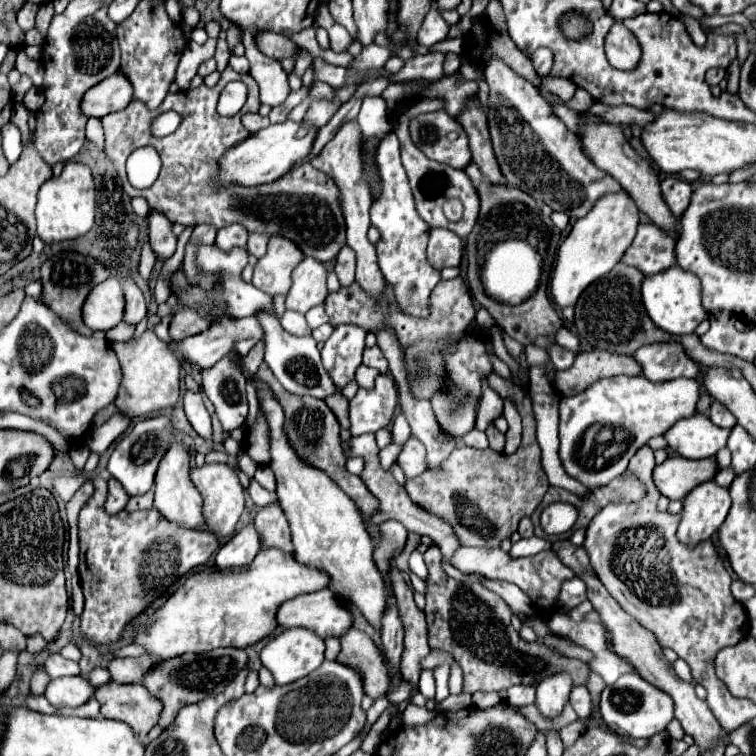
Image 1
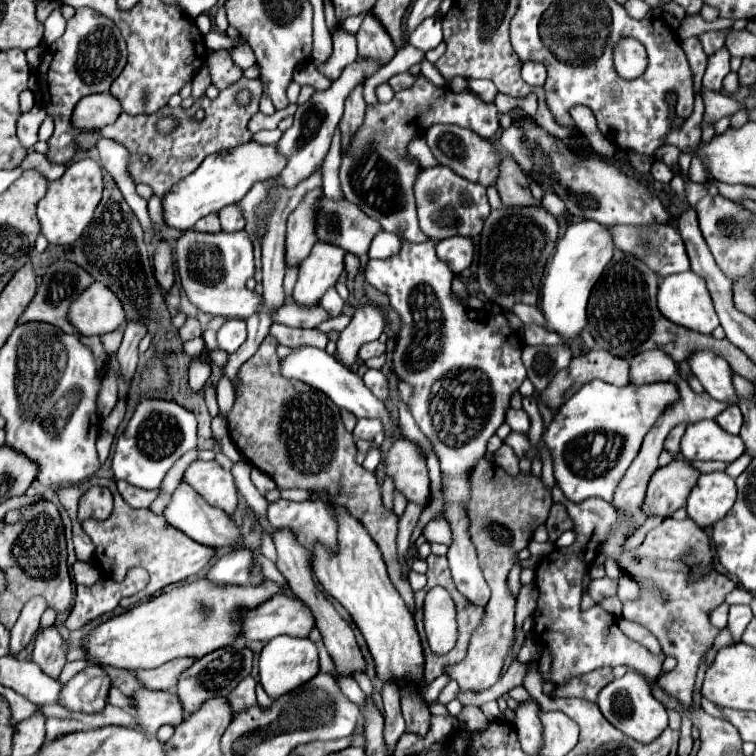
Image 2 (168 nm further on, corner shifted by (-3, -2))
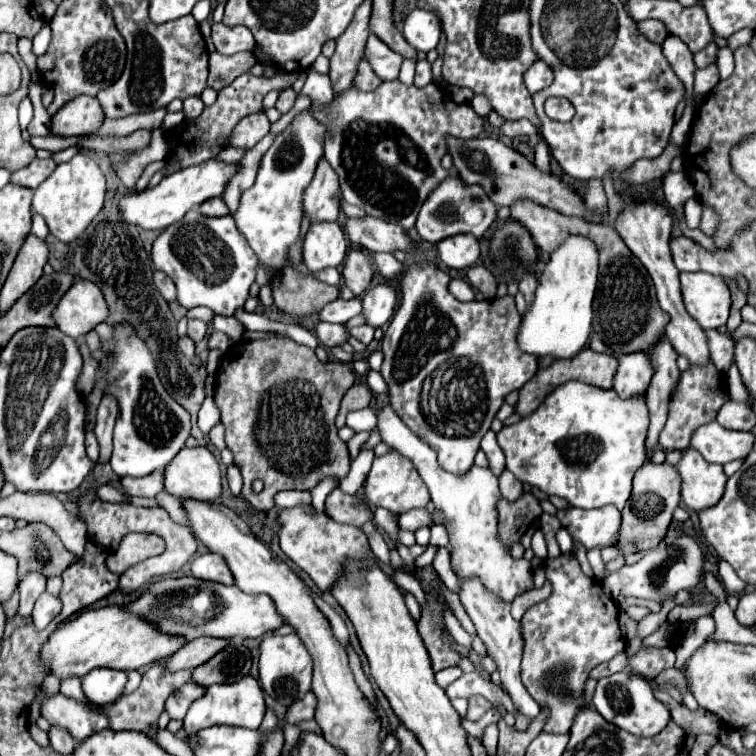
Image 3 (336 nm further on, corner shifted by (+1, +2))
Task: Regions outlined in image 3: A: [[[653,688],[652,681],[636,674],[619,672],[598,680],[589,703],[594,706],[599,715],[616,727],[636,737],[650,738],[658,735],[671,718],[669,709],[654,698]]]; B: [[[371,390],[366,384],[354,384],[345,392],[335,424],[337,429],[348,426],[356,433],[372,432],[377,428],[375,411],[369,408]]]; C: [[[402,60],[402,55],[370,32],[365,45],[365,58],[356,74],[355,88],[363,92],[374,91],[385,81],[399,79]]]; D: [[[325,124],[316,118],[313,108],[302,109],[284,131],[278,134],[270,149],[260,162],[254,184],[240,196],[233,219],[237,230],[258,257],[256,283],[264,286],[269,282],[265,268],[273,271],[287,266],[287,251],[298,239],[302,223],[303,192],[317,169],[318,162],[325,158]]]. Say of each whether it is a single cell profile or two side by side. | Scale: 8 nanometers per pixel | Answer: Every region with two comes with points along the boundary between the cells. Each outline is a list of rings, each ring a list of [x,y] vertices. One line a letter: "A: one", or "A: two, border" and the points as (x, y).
A: one
B: two, border (368, 408), (362, 407), (352, 410), (344, 420), (345, 425)
C: two, border (365, 57), (373, 72), (382, 82)
D: one

